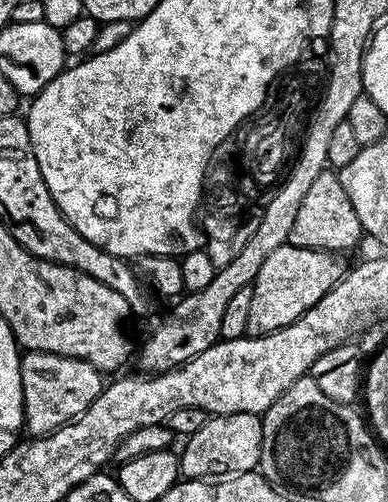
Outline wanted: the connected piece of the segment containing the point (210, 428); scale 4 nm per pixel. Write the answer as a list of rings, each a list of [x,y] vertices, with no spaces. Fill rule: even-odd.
[[[253,412],[210,416],[185,444],[186,449],[180,452],[180,472],[187,480],[210,480],[255,471],[262,449],[262,416]]]

